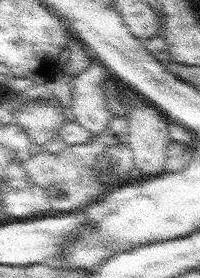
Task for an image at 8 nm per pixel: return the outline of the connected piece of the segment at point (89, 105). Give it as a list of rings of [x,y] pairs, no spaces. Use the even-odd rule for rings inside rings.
[[[93,57],[91,67],[74,77],[72,82],[71,118],[95,136],[109,127],[112,118],[104,88],[110,78],[112,74],[108,67]]]

